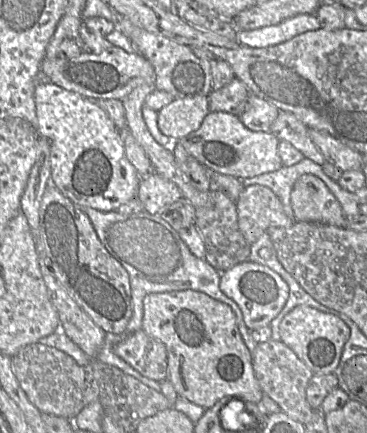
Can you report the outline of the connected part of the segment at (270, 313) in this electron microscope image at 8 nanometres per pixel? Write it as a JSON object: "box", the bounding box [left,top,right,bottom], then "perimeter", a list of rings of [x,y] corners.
{"box":[219,261,289,330],"perimeter":[[[246,261],[221,273],[219,287],[240,308],[246,327],[250,330],[269,326],[282,311],[289,296],[288,284],[267,266]]]}

